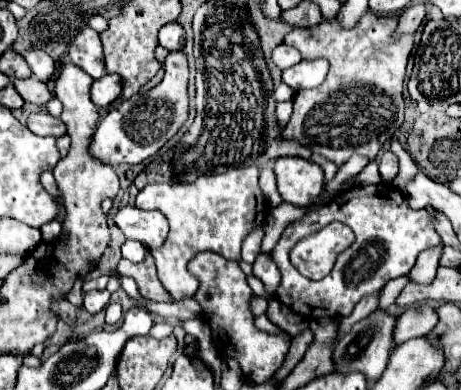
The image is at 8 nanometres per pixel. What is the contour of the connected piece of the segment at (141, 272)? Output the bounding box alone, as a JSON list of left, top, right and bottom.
[117,254,171,302]

